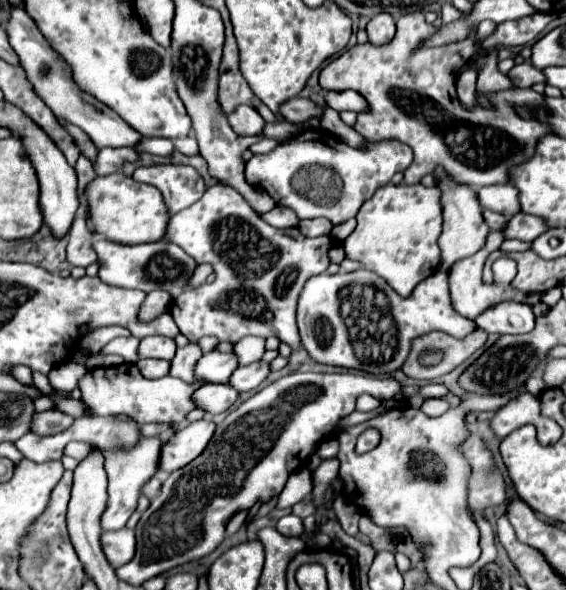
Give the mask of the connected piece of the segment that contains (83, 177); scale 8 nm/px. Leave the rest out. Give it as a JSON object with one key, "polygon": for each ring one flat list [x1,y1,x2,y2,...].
{"polygon":[[80,155,80,159,78,159,78,163,76,163,76,177,78,177,78,199,80,199,80,205,84,207,84,211,86,211,86,215,88,215,88,205,86,205,86,201,84,201,84,197,82,197,82,191,84,191,84,187,94,179,94,169,92,169,92,163,88,163,86,161,86,157,84,155]]}

